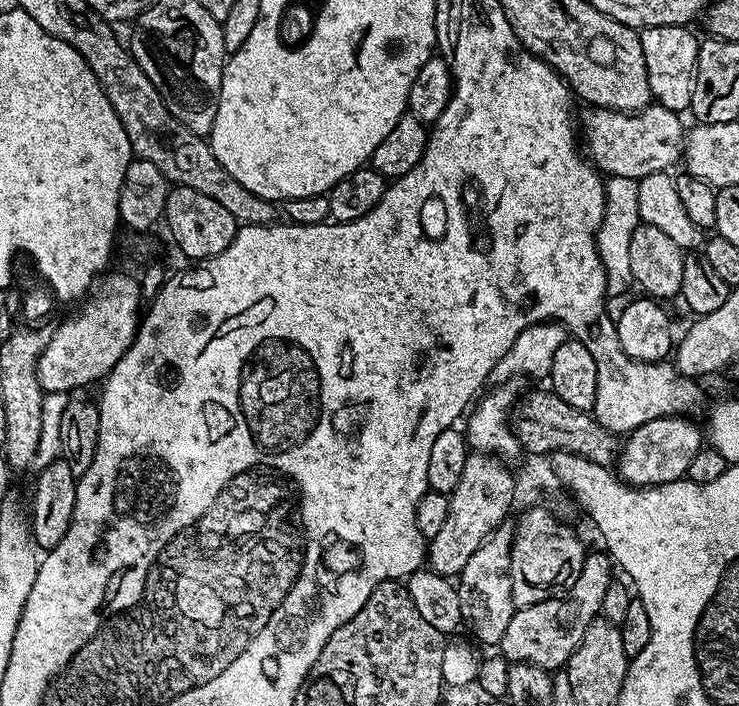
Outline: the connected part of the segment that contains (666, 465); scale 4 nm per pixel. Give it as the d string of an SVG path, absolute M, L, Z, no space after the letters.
M663 416L627 433L614 465L620 479L634 488L651 488L653 484L669 484L685 479L694 454L698 454L702 447L701 429L699 432L688 420L691 419L684 416Z

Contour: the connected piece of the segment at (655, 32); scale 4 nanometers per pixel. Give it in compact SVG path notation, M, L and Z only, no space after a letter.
M683 24L654 26L640 32L642 54L646 54L646 74L650 78L652 99L666 110L684 114L692 107L692 91L696 81L696 59L700 49L698 36Z

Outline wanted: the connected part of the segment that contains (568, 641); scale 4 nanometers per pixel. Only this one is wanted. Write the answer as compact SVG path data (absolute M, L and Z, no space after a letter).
M589 551L585 555L579 578L563 596L516 609L510 618L510 626L506 626L506 634L500 639L499 655L509 662L537 664L549 670L560 670L567 665L578 642L582 642L582 634L586 634L588 627L600 616L606 586L614 583L614 561L607 551L599 551Z

